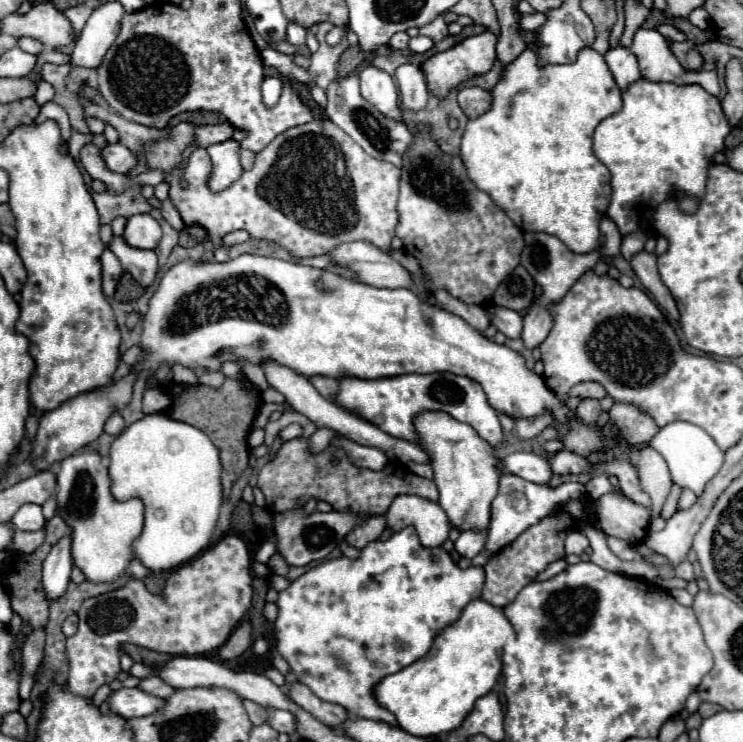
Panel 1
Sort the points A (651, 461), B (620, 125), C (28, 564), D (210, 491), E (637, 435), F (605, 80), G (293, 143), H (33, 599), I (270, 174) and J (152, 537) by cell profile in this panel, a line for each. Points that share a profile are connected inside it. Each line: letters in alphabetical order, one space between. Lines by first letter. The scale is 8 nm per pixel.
A
B
C H
D J
E
F
G I

